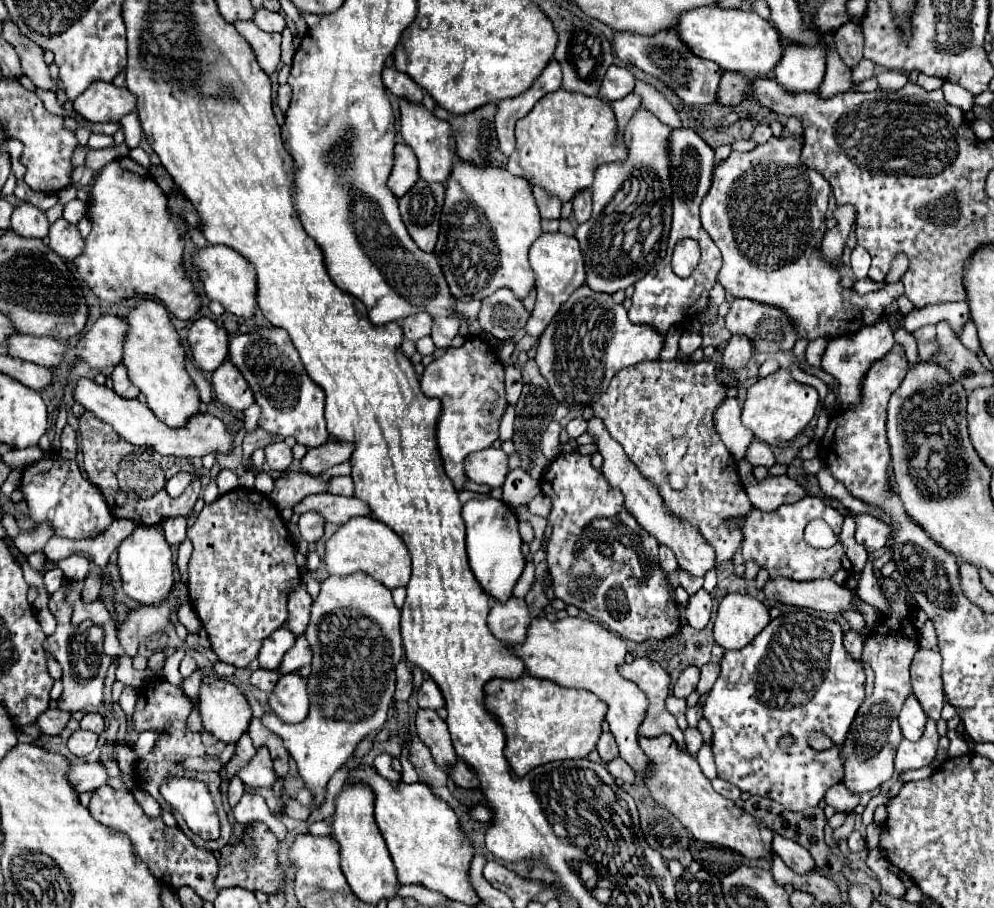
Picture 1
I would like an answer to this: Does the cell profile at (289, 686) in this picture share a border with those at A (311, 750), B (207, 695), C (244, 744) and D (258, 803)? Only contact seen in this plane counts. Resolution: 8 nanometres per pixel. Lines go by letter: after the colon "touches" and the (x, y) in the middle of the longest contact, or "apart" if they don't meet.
A: touches (288, 722)
B: apart
C: apart
D: apart

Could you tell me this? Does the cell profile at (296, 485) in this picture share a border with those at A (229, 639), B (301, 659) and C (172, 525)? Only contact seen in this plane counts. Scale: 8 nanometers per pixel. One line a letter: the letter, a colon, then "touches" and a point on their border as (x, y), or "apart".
A: touches (274, 504)
B: apart
C: apart

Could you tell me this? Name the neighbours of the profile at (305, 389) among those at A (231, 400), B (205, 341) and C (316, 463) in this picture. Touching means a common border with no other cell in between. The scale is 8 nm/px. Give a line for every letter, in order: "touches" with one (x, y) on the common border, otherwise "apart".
A: touches (244, 377)
B: touches (229, 349)
C: touches (319, 445)

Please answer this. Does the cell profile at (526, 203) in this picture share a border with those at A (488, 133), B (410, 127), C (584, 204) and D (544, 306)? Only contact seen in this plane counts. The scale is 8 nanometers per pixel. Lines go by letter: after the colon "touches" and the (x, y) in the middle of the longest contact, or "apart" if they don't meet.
A: touches (478, 166)
B: touches (451, 173)
C: apart
D: touches (530, 264)

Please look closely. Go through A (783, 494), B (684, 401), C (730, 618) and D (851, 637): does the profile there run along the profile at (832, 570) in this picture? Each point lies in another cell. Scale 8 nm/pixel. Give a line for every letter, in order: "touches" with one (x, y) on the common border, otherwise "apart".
A: touches (779, 506)
B: touches (742, 536)
C: apart
D: apart

